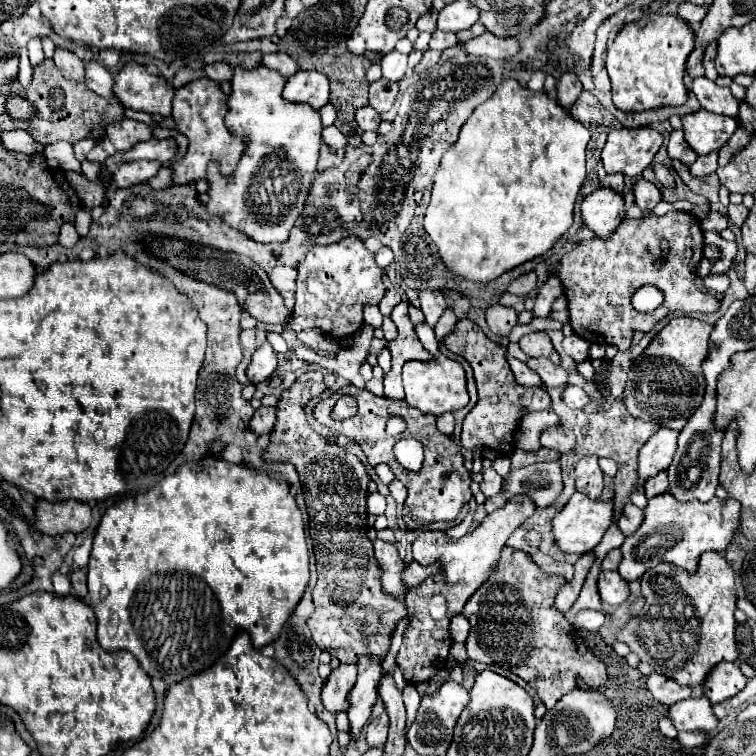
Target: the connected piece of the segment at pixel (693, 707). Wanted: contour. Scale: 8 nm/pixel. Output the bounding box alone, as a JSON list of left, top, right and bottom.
[668,696,718,734]

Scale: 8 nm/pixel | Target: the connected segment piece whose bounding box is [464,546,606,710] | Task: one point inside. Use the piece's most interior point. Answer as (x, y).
(513, 621)

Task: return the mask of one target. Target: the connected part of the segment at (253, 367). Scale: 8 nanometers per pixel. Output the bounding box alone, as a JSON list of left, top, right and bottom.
[246,342,278,384]

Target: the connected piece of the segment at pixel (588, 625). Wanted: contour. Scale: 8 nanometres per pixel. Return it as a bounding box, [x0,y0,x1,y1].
[574,610,604,632]

